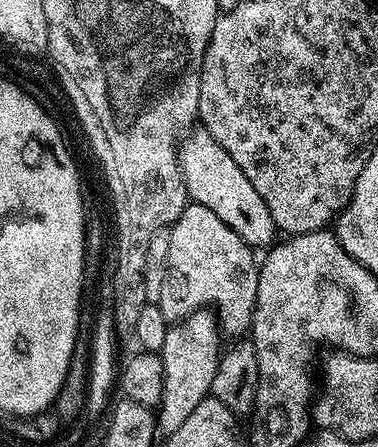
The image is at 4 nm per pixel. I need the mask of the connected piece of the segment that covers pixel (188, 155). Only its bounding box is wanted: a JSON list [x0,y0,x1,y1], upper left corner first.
[177,130,278,250]

